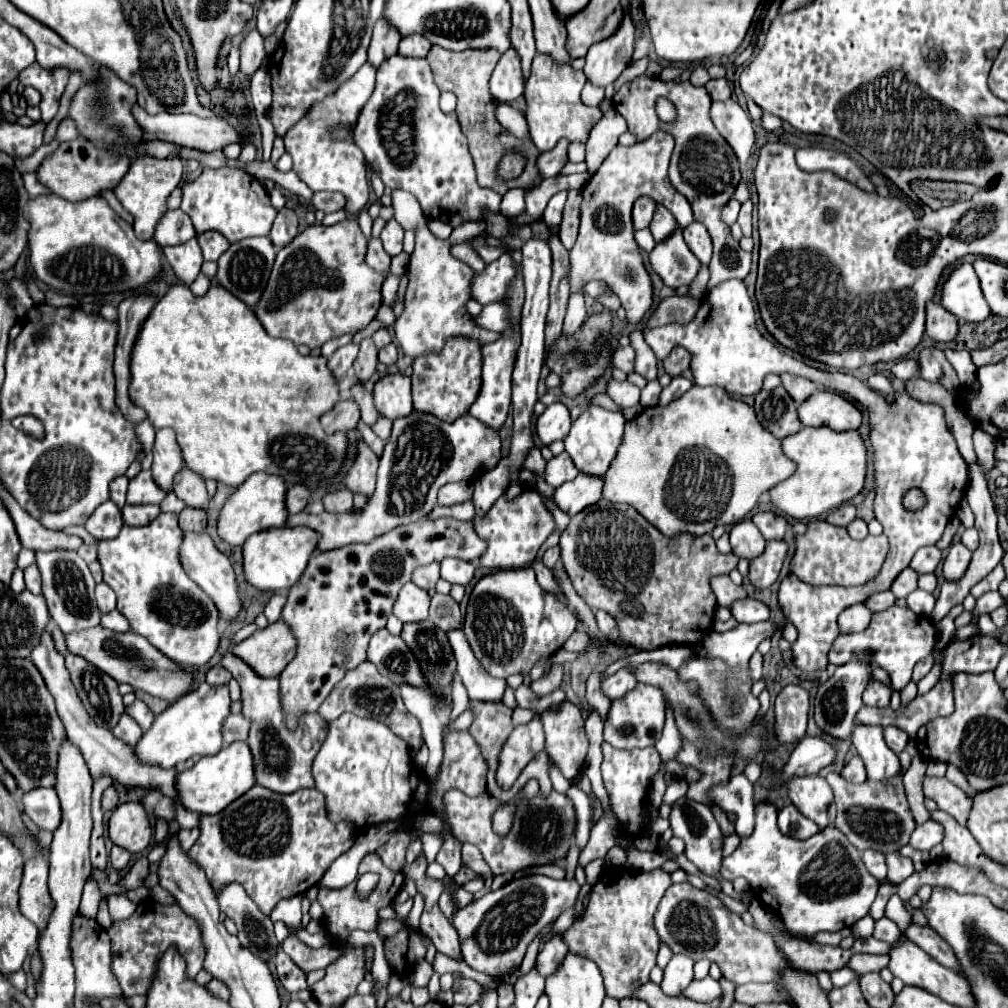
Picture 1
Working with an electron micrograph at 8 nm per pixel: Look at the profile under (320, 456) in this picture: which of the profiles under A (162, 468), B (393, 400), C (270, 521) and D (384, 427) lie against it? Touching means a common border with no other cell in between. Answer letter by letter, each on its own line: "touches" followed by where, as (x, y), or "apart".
A: touches (176, 442)
B: apart
C: touches (264, 472)
D: apart

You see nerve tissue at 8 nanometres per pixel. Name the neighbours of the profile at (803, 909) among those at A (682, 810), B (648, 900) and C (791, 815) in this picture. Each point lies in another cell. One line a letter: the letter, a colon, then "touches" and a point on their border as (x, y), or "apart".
A: touches (719, 866)
B: apart
C: touches (792, 836)

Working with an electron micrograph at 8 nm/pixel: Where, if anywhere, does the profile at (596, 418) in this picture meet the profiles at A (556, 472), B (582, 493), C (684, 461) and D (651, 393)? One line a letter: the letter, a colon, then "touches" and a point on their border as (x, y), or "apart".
A: touches (572, 460)
B: touches (591, 474)
C: touches (617, 450)
D: apart

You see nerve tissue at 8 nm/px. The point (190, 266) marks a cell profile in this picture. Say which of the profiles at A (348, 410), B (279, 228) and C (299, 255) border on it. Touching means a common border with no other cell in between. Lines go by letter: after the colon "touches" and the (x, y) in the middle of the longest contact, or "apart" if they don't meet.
A: apart
B: apart
C: apart

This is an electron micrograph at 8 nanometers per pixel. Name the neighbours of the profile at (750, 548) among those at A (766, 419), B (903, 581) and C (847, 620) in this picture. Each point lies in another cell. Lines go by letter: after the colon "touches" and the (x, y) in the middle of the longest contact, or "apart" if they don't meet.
A: apart
B: apart
C: apart

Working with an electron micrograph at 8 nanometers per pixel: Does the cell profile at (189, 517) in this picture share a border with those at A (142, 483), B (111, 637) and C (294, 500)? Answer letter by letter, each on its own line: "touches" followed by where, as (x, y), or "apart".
A: apart
B: apart
C: apart

